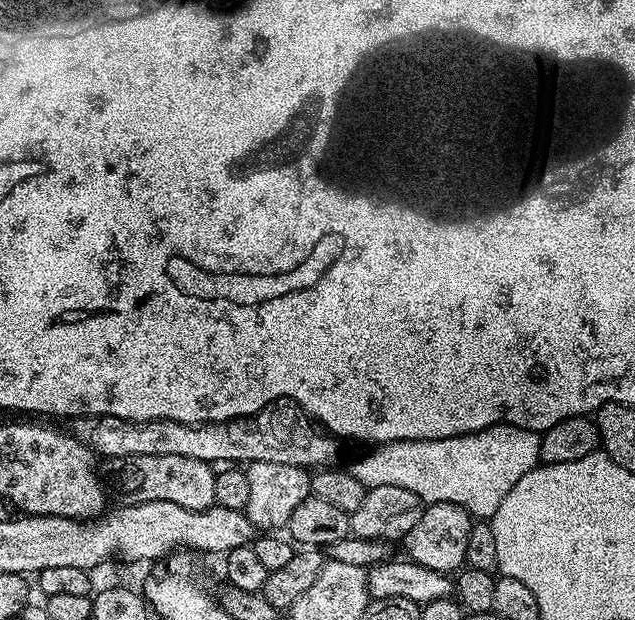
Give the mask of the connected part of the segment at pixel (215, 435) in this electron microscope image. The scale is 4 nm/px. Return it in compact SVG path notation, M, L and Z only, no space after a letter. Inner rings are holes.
M287 397L268 403L253 417L237 417L235 421L224 421L208 425L185 425L175 421L128 421L110 415L99 417L76 417L69 422L69 432L80 443L84 443L95 455L102 459L131 457L132 455L184 455L188 459L200 459L211 463L284 463L303 467L330 467L338 457L339 438L329 434L314 418Z

